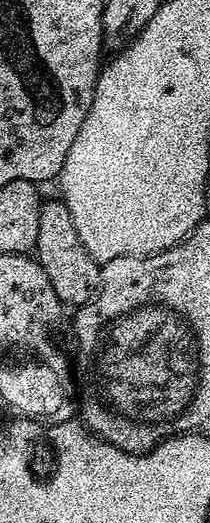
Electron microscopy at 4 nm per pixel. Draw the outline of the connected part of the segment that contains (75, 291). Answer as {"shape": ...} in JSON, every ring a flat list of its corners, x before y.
{"shape":[[63,200,56,202,45,201,40,208,38,220,38,240,34,251,40,267,50,278,58,300,65,307,79,308,88,305,96,297,100,289,100,267,86,252,82,240,78,236,78,228,74,228,74,220,70,216,70,208]]}

